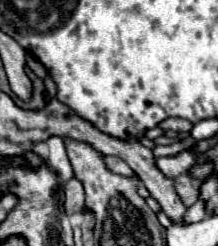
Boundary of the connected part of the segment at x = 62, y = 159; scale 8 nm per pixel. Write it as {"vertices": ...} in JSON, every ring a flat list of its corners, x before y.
{"vertices":[[48,137,48,147,50,147,50,155,48,155,48,165,58,173,60,181,68,181,74,173,72,173,72,165,66,157,66,149,64,149,64,139,62,137]]}

